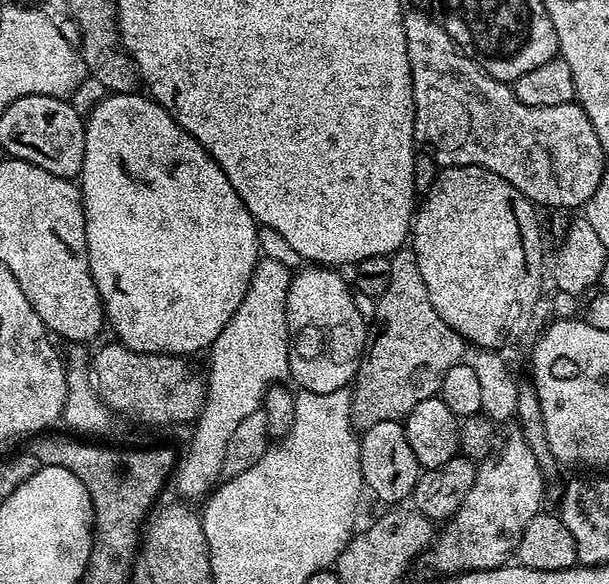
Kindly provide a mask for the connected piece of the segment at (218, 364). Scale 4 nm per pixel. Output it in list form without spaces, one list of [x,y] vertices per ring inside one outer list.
[[[261,257],[254,276],[250,276],[250,288],[246,288],[246,296],[238,304],[238,312],[230,316],[226,328],[210,347],[204,407],[195,420],[196,431],[188,455],[177,461],[174,471],[176,490],[184,497],[181,499],[203,499],[216,489],[222,478],[222,460],[226,460],[226,443],[239,422],[261,409],[268,390],[289,377],[288,293],[292,276],[293,271],[281,261]]]

